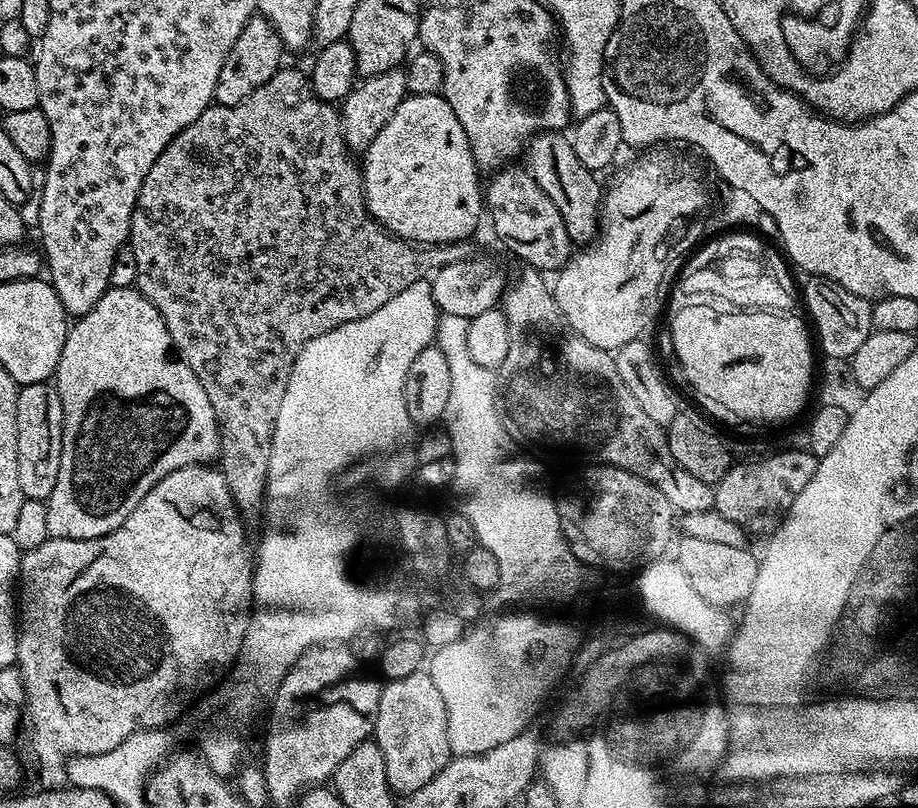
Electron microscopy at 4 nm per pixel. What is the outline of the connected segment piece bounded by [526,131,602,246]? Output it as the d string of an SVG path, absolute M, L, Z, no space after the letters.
M563 131L537 132L526 145L526 167L532 173L533 178L546 190L550 202L558 206L558 214L562 214L562 222L566 222L566 234L570 234L573 245L587 246L596 239L600 231L600 206L602 203L602 184L599 184L597 173L586 170L582 162L574 154L574 146L570 146L567 135Z

